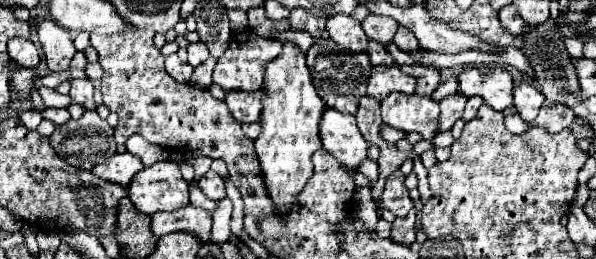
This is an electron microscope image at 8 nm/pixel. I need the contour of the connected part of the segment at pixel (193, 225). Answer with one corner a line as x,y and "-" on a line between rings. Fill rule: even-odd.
188,205
174,212
158,212
152,217
152,233
162,237
174,231
188,231
198,235
204,243
210,241
212,217
210,211

